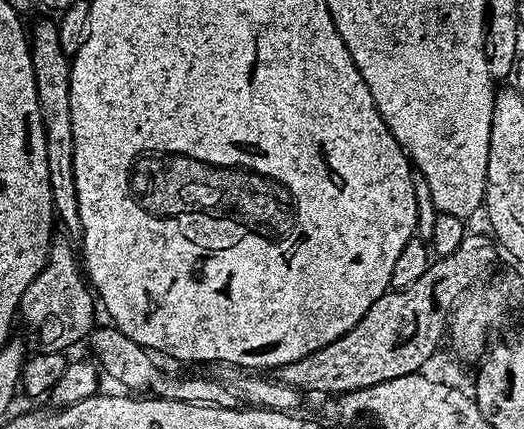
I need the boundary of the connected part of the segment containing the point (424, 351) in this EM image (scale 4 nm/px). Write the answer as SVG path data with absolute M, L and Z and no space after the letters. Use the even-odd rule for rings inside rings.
M469 232L462 239L462 243L458 243L458 251L433 260L428 266L426 275L422 275L422 279L410 283L410 287L405 289L392 289L383 293L374 303L374 307L370 307L370 311L366 311L366 315L362 315L362 319L358 319L358 323L354 323L354 327L346 331L346 335L334 339L334 343L326 343L326 347L294 363L281 366L280 369L275 370L275 380L299 391L309 389L312 393L341 395L358 391L360 388L374 387L375 384L401 378L402 375L420 372L426 359L441 348L440 340L443 337L445 340L449 332L450 318L456 306L477 282L493 272L492 264L496 261L498 245L487 232L484 233Z

